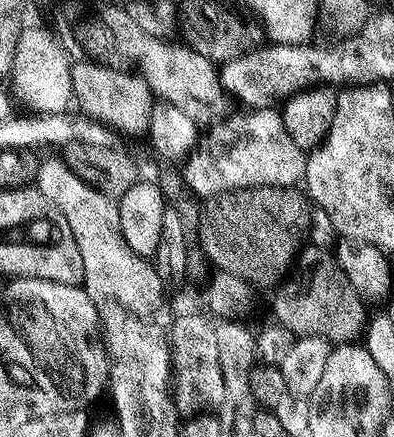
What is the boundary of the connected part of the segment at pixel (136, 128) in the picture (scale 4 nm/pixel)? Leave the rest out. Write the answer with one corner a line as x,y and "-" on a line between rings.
80,60
72,63
73,98
79,104
80,113
96,122
102,122
110,131
121,134
144,135
149,121
155,113
155,95
149,85
136,73
118,68
112,70
92,60

